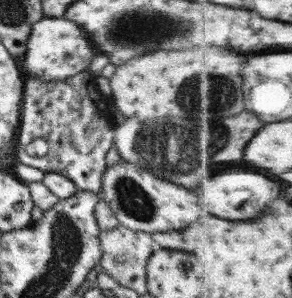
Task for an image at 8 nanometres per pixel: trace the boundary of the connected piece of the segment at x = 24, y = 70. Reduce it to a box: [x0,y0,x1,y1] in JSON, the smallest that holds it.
[18,17,96,81]

